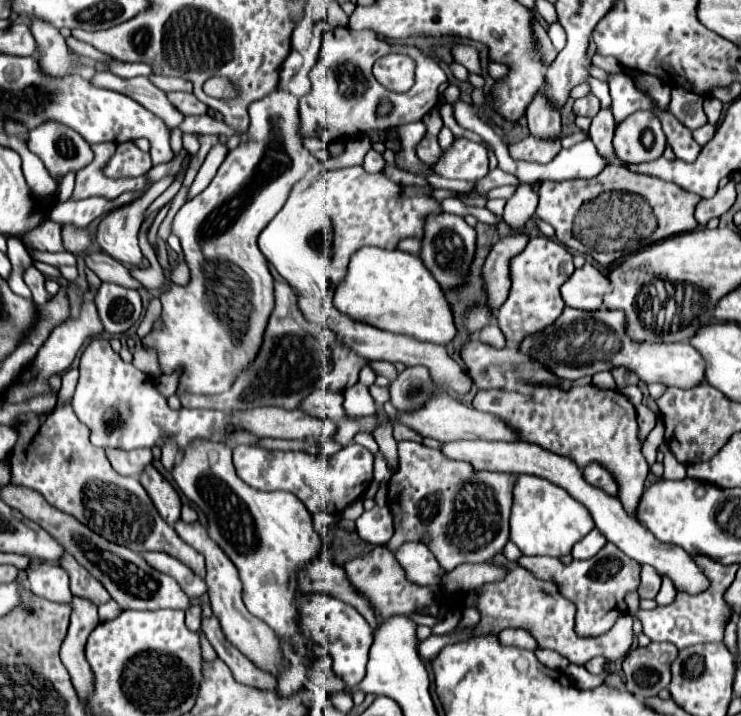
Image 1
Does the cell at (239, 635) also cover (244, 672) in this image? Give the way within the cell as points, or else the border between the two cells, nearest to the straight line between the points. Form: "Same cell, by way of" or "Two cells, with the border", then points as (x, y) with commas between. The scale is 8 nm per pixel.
Two cells, with the border (213, 615), (221, 623), (227, 640), (230, 640), (258, 667), (278, 677)

